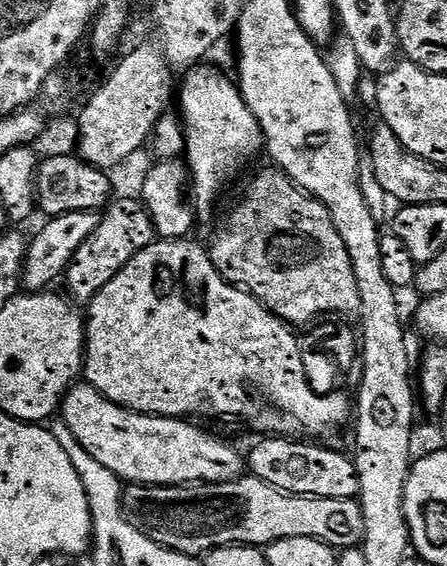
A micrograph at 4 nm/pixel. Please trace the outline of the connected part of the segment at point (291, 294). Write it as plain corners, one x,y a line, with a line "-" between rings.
271,170
272,172
260,172
248,184
248,189
244,192
244,197
236,204
236,209
225,218
220,224
220,229
216,232
216,237
210,243
210,255
218,274
227,284
232,284
236,288
245,289
256,300
271,310
279,320
284,321
289,326
296,324
308,324
315,316
320,316
323,312
337,312
340,318
348,318
348,315
359,313
360,303
358,302
358,282
354,282
354,266
350,266
350,254
346,254
346,246
339,236
338,230
334,230
334,222
322,202
318,202
313,196
303,192
284,172

